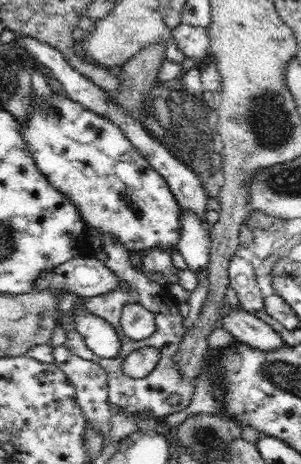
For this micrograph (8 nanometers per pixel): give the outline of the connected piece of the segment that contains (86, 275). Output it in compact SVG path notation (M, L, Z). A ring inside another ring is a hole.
M96 257L72 259L34 281L34 289L66 289L80 298L102 295L116 287L120 287L120 280Z

